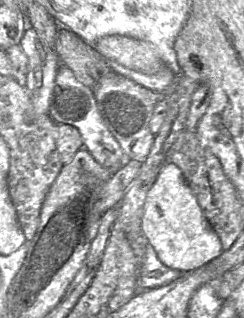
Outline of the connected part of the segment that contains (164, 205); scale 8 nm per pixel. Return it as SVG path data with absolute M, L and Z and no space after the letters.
M171 162L163 165L147 193L141 226L160 261L183 273L207 264L223 252L219 236L205 218L182 171Z

